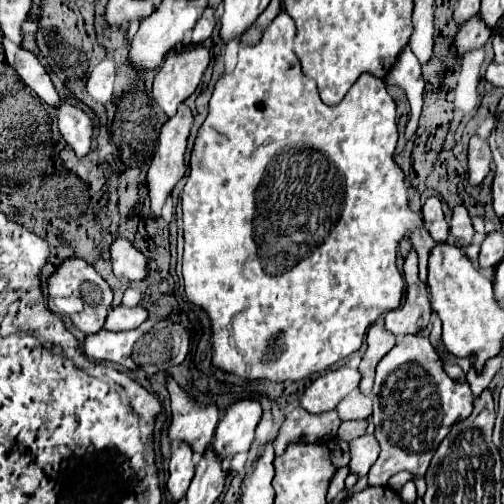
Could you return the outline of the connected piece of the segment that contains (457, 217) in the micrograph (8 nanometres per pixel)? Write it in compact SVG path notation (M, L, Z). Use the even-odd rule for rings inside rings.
M454 207L452 209L452 217L450 217L450 239L458 245L470 245L472 243L472 235L474 235L474 227L470 223L468 211L464 207Z

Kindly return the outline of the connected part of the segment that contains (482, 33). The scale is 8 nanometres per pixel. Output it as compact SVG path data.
M474 15L472 19L468 19L460 31L454 37L454 49L456 49L456 59L462 59L466 53L484 47L484 43L490 37L490 29L484 27L482 19L478 15Z

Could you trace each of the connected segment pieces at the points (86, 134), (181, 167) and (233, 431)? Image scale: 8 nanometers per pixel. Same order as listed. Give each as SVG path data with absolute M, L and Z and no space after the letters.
M62 103L56 109L56 117L58 117L58 129L64 137L64 141L76 151L78 157L84 157L90 151L90 137L92 137L92 121L88 119L88 115L70 105L70 103Z
M180 105L178 107L178 113L174 117L170 117L162 131L160 131L160 145L158 145L158 151L152 159L152 165L148 169L148 175L146 175L146 189L148 189L148 197L150 197L150 211L152 211L152 217L160 217L162 215L162 207L168 199L168 195L172 193L172 189L176 187L176 183L184 177L186 173L186 163L184 163L184 151L186 151L186 141L188 141L188 135L190 135L190 127L192 127L192 113L186 105Z
M238 401L232 405L224 419L218 423L210 449L216 451L220 461L232 459L236 453L250 449L254 441L254 429L262 417L262 407L258 401Z

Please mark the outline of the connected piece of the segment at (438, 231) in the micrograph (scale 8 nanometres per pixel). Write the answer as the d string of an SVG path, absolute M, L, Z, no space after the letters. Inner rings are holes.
M428 197L426 203L422 205L422 221L424 221L424 229L440 243L448 239L448 223L444 219L442 207L440 207L440 199L436 197Z

